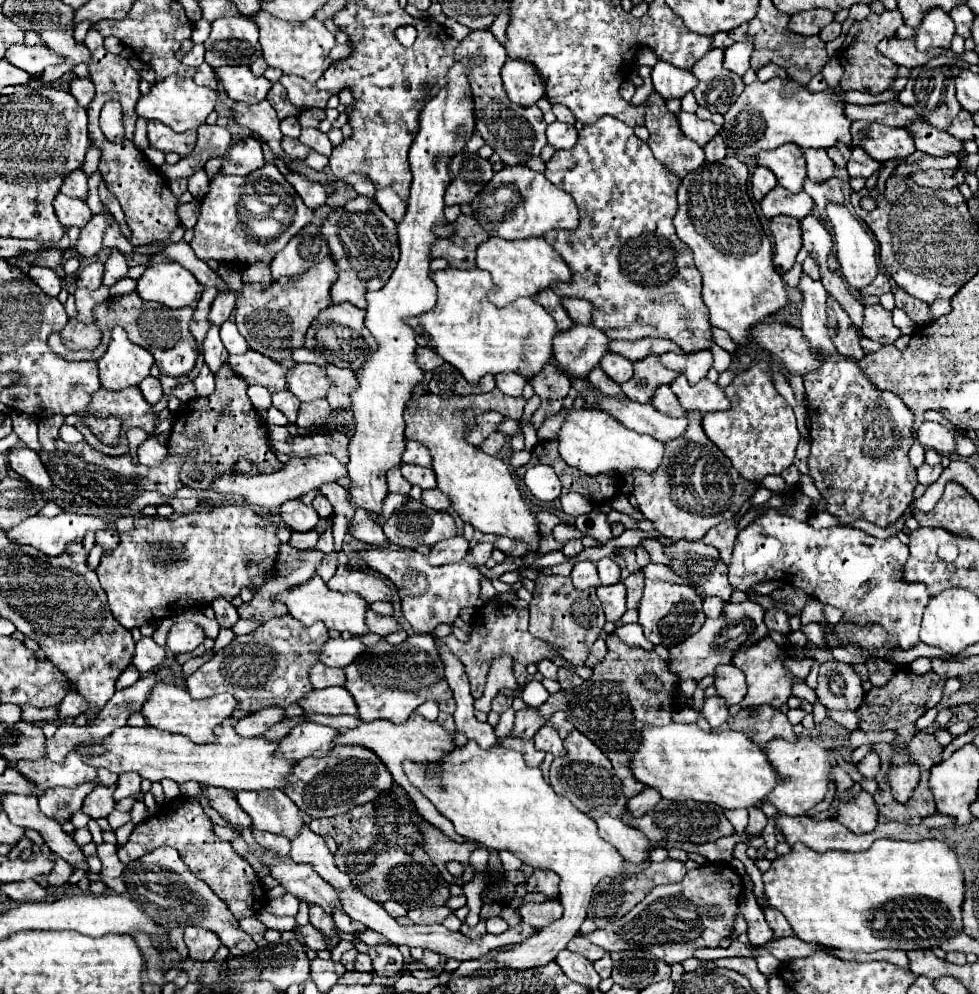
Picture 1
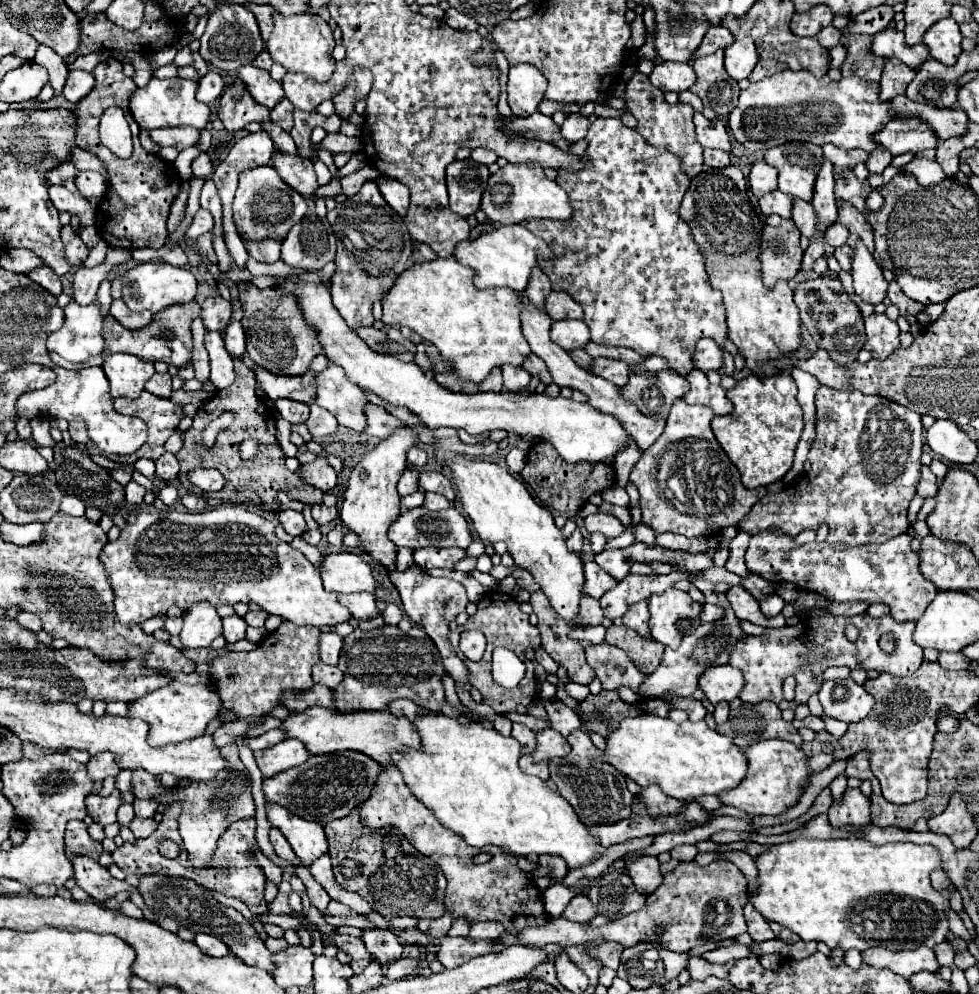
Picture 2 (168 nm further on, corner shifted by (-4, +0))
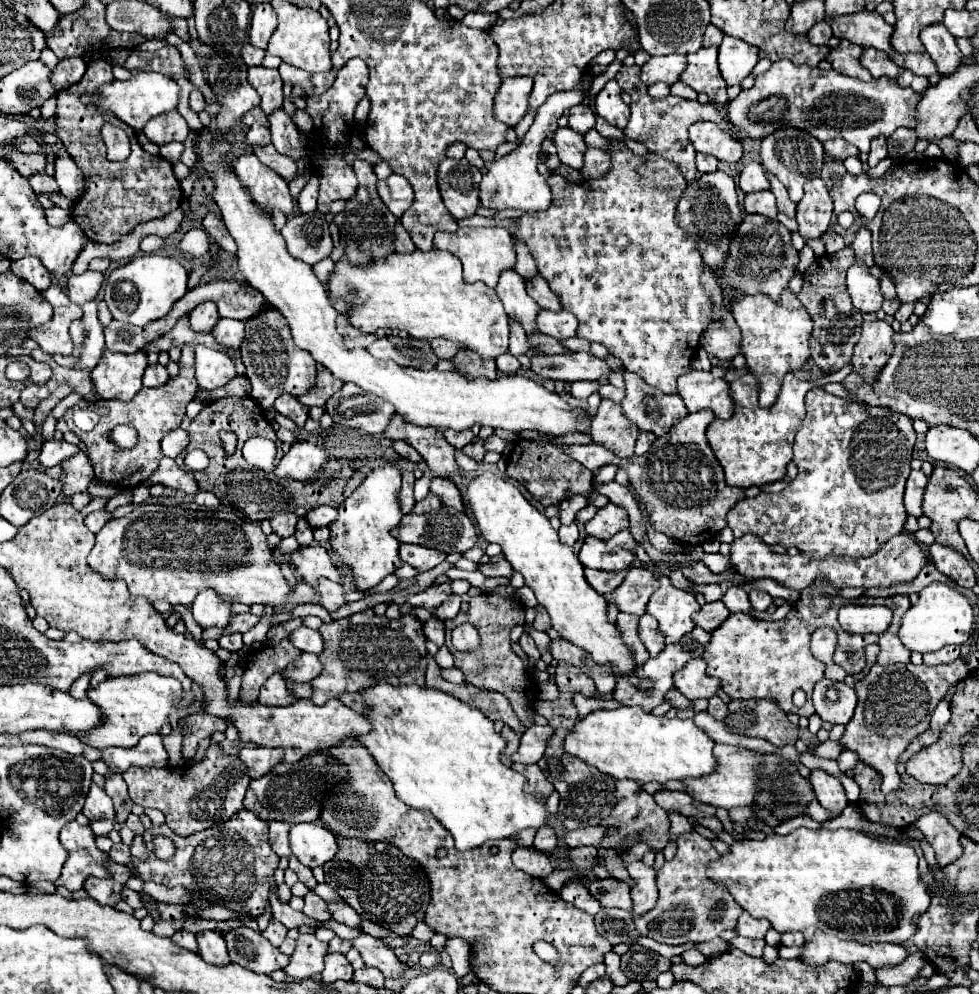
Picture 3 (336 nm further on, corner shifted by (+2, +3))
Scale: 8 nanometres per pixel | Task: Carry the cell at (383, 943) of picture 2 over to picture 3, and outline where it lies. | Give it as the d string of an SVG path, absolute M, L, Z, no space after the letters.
M334 902L334 904L330 904L330 912L332 912L332 916L334 916L336 922L346 924L346 926L356 928L356 930L362 930L362 926L360 926L362 916L356 914L348 904L344 904L344 902Z

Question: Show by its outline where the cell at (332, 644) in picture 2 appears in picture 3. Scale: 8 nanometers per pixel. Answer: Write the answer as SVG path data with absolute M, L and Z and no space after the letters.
M306 626L292 632L292 642L302 652L312 652L316 656L322 654L322 648L324 648L324 640L322 640L320 632L312 630L312 628L306 628Z

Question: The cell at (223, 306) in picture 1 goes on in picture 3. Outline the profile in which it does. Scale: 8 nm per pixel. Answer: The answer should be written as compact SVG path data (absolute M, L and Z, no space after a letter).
M202 302L198 304L192 312L190 312L190 326L196 332L210 332L214 328L214 324L218 322L218 308L216 304L210 302Z

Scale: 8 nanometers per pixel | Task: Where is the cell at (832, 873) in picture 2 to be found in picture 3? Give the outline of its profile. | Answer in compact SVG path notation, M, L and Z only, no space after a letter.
M798 828L792 834L772 834L764 840L744 840L730 846L730 852L712 862L708 876L726 884L734 900L754 918L766 918L776 932L802 932L810 942L816 930L854 940L870 942L906 942L916 934L914 918L930 906L930 892L918 874L918 856L906 844L882 844L858 830L808 830Z

